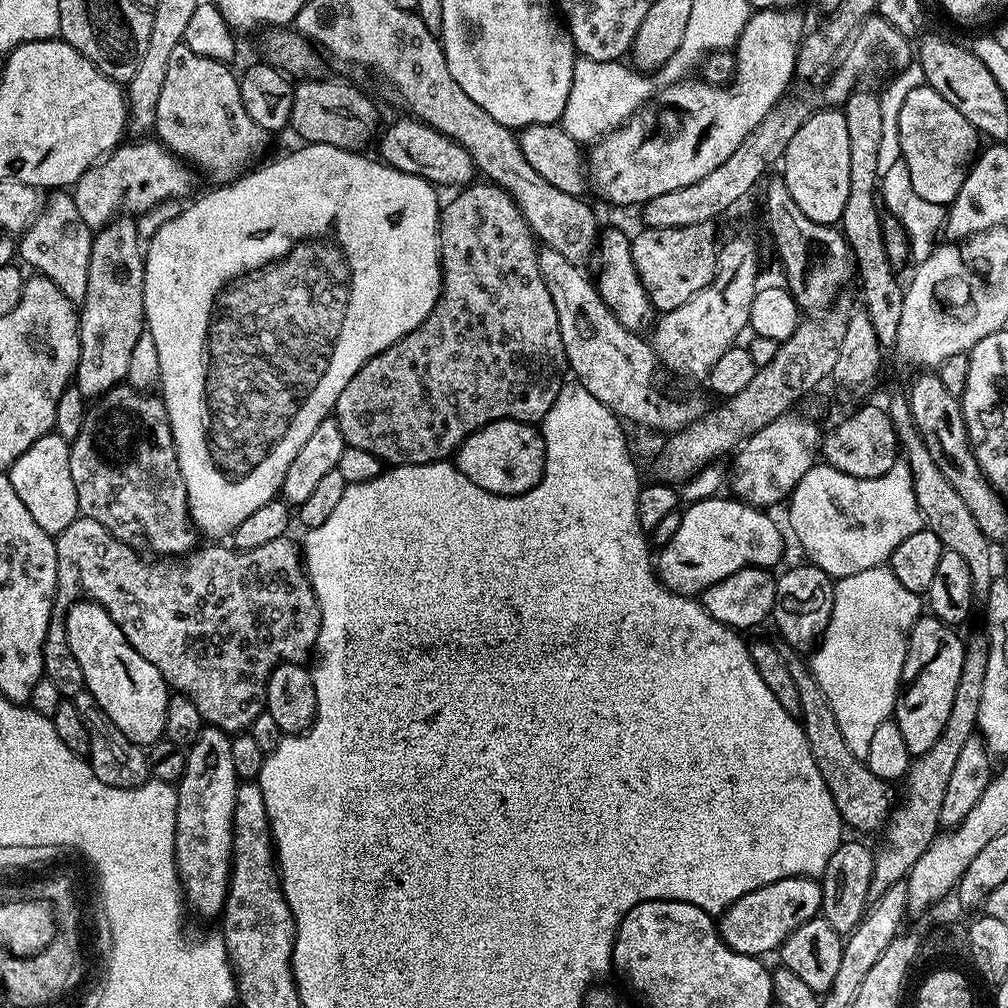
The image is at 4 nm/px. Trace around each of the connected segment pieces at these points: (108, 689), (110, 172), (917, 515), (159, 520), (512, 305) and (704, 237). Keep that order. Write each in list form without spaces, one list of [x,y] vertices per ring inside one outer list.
[[[81,598],[70,605],[64,617],[64,625],[68,649],[84,676],[84,688],[98,702],[106,718],[110,718],[110,722],[114,722],[114,726],[118,726],[118,730],[122,730],[122,734],[130,738],[130,742],[141,746],[155,744],[164,736],[166,706],[170,695],[170,687],[158,667],[142,658],[142,655],[134,650],[126,634],[122,634],[122,630],[114,622],[114,618],[110,618],[108,611],[94,600]]]
[[[144,138],[139,142],[132,142],[136,144],[128,143],[121,143],[115,152],[94,165],[90,170],[86,170],[86,174],[82,174],[82,178],[78,178],[78,182],[70,189],[74,198],[74,206],[78,206],[78,215],[82,218],[82,222],[86,222],[86,226],[90,226],[93,230],[104,228],[121,214],[139,218],[143,212],[150,212],[154,206],[158,206],[162,202],[180,200],[185,198],[184,196],[191,197],[193,195],[193,169],[185,164],[180,157],[174,156],[171,150],[165,148],[159,140]]]
[[[898,460],[886,474],[872,479],[842,474],[826,462],[815,464],[796,484],[789,504],[788,522],[808,554],[807,559],[834,580],[885,565],[898,545],[924,526],[917,495],[914,494],[912,471],[902,460]]]
[[[125,382],[95,397],[87,405],[78,438],[70,441],[70,478],[74,478],[74,490],[78,490],[80,515],[102,522],[114,538],[137,552],[171,558],[183,556],[197,547],[198,532],[188,515],[186,486],[178,470],[166,406],[159,395],[139,392]]]
[[[476,182],[471,186],[461,187],[453,196],[456,197],[449,204],[445,203],[440,210],[441,286],[440,297],[436,300],[434,310],[430,310],[428,317],[413,332],[394,342],[394,346],[367,360],[362,370],[358,370],[358,374],[354,374],[350,382],[346,382],[346,390],[338,394],[338,402],[334,409],[334,419],[338,422],[338,430],[342,432],[345,445],[366,450],[388,466],[429,464],[435,460],[448,460],[465,438],[496,420],[543,421],[550,406],[554,406],[554,398],[558,398],[561,388],[566,383],[564,372],[566,376],[568,359],[562,346],[562,330],[558,330],[558,314],[554,310],[550,290],[546,290],[546,282],[542,282],[538,241],[532,235],[532,228],[526,222],[524,213],[518,210],[509,192],[491,182]]]
[[[715,223],[695,224],[681,228],[649,228],[631,237],[634,270],[642,278],[642,286],[657,313],[663,314],[682,306],[698,290],[716,277],[718,239]]]

